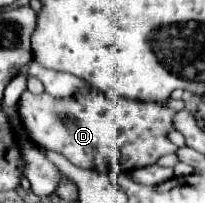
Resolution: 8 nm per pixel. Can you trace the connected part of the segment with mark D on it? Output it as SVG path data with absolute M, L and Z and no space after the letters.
M30 91L20 97L20 117L34 143L62 153L68 161L82 169L104 171L106 165L108 173L154 165L160 157L176 153L178 147L166 137L174 129L174 113L176 111L158 103L140 103L122 97L108 99L100 91L86 95L78 93L70 99L54 99L46 93L32 95Z

